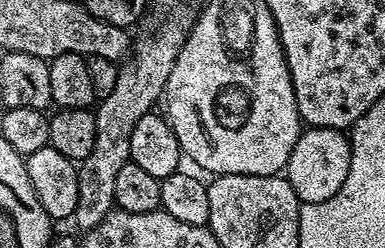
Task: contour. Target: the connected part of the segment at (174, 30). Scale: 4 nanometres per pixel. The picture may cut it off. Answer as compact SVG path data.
M172 20L157 32L142 37L137 44L135 41L130 48L130 59L120 68L120 77L114 90L110 90L110 94L103 96L95 105L94 150L78 164L80 177L74 223L80 230L98 226L98 222L102 222L102 218L106 218L106 214L113 211L116 203L114 185L118 182L118 170L122 170L122 166L130 162L130 134L134 134L134 122L138 122L142 114L153 111L163 97L170 70L174 70L174 62L182 50L185 35L185 25Z

